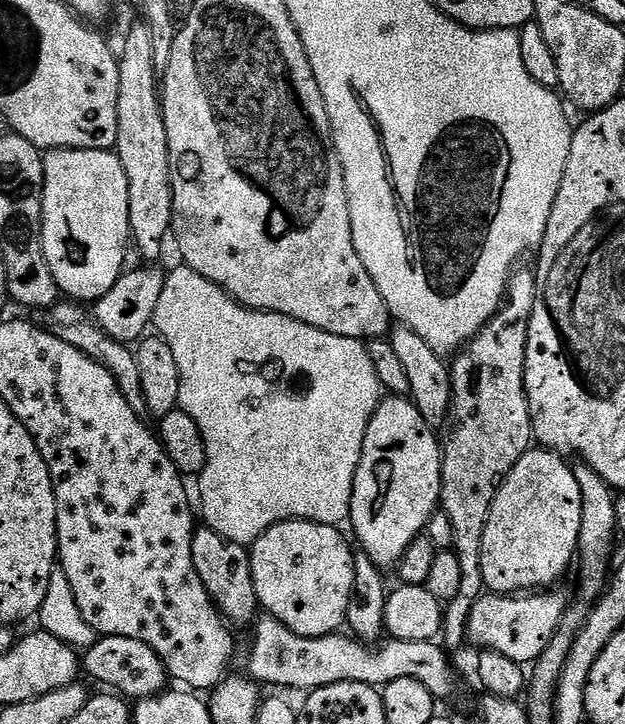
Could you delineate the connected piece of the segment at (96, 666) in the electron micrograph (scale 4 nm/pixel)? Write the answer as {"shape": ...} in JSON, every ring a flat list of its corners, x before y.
{"shape":[[100,636,94,647,87,649,82,656,82,668,85,673,89,672,100,684,105,684,105,689,135,702,145,700,151,696,159,696,161,692,169,687,170,677,168,671,164,669,162,658,146,642,138,642,134,638,122,638,121,636]]}

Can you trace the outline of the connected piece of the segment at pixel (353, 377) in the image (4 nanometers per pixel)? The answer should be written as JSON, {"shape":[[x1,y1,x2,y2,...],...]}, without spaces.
{"shape":[[179,267,165,275,162,298,158,298,156,307,154,328,164,339,166,346,170,346,174,362,178,362,179,411,194,418,194,423,202,432,202,442,206,442,206,466,198,477,200,508,204,511,203,523,222,534,222,538,245,546,253,544,259,536,266,534,266,530,270,530,270,526,283,520,309,520,319,524,343,525,343,520,345,523,350,517,354,478,358,462,362,458,366,426,370,426,370,418,382,399,378,374,374,374,374,366,370,363,367,343,354,338,342,338,338,334,326,334,326,330,306,326,306,322,286,318,277,312,255,312,252,308,237,304,213,280,202,278,202,274,198,274,193,268]]}

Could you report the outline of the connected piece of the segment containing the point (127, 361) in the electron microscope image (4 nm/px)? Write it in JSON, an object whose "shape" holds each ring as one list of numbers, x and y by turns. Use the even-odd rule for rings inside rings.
{"shape":[[57,302,50,310,43,313,43,327,50,334,62,338,62,342,66,342,70,346,77,348,82,354,86,354,86,358,98,362,108,370,118,382,118,390,122,390,122,398,126,398,130,410,134,410,136,416,147,417,149,410,146,406,146,398,142,394,142,378,138,371,135,351,129,345,110,338,106,334,106,330,97,328,96,321,90,315,89,309,87,312,84,308,87,307,76,302]]}

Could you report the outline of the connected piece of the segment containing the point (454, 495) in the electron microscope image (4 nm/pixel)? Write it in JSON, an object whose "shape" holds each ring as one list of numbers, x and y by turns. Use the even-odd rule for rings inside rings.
{"shape":[[517,267,512,275,508,278,508,290,504,293,503,303,500,309,496,311,488,320,488,324,477,336,473,336,467,344,464,345,462,351,455,357,456,361,451,361,450,375,452,378,452,402,448,405,448,415,446,417,446,429,448,433,442,436,442,459,440,462,440,477,442,478,442,486,440,487,440,508,450,518,450,526,454,528,454,542,451,551,455,552,458,558,458,568,462,570,462,582,459,583,458,596,453,600,447,601,444,609,444,626,442,629,442,644,445,649,465,647,466,637,468,634,468,619,470,618,470,610,474,606,474,602,479,596,485,595,484,579,482,578,482,538,486,530,486,522,488,515,492,509,492,503,496,497,496,491,503,484,504,479,510,474,510,470,514,470,522,457,528,453,533,447,534,437,532,435,532,419,530,418,530,406,526,398,526,386,524,385,524,367,526,366,526,342,528,341,528,323,530,322,530,314,534,312,534,302,536,301,536,273,531,267]]}

